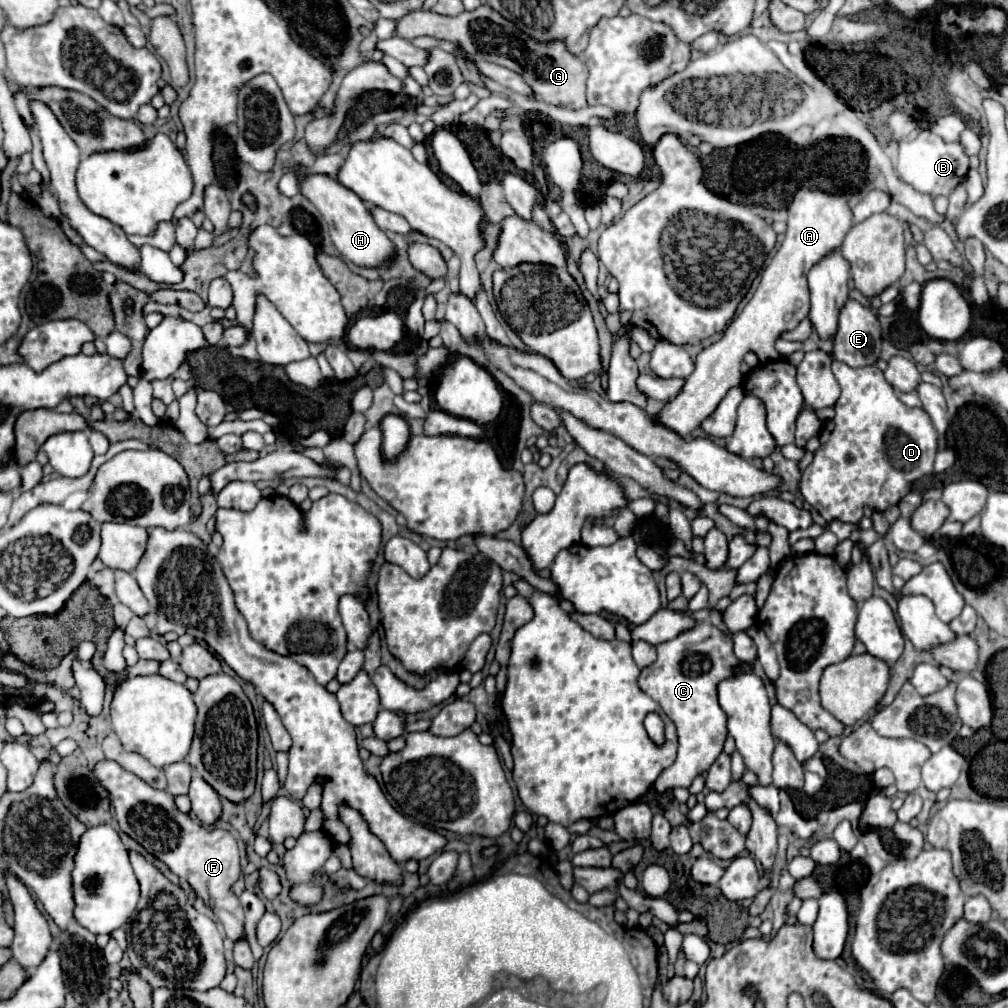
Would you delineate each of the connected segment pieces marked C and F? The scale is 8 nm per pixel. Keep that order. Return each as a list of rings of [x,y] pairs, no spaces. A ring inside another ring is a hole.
[[[710,622],[694,624],[694,628],[678,634],[668,642],[658,644],[656,650],[658,660],[652,666],[642,668],[638,684],[650,698],[654,698],[662,706],[662,710],[670,716],[678,730],[678,758],[654,782],[654,790],[658,794],[664,794],[672,788],[688,788],[692,780],[698,774],[706,772],[718,758],[728,730],[726,714],[716,698],[716,686],[720,680],[732,676],[732,668],[736,664],[742,664],[746,670],[752,668],[750,664],[736,660],[736,656],[732,654],[732,638],[724,636]]]
[[[98,762],[94,774],[110,794],[110,802],[114,806],[122,832],[142,844],[146,852],[162,860],[176,876],[184,878],[196,892],[196,896],[200,896],[204,904],[218,916],[230,940],[242,938],[244,912],[238,896],[232,892],[232,884],[240,878],[240,856],[234,836],[228,830],[206,828],[200,822],[192,820],[188,814],[182,814],[176,808],[172,794],[144,784],[144,780],[124,770],[116,762]]]

